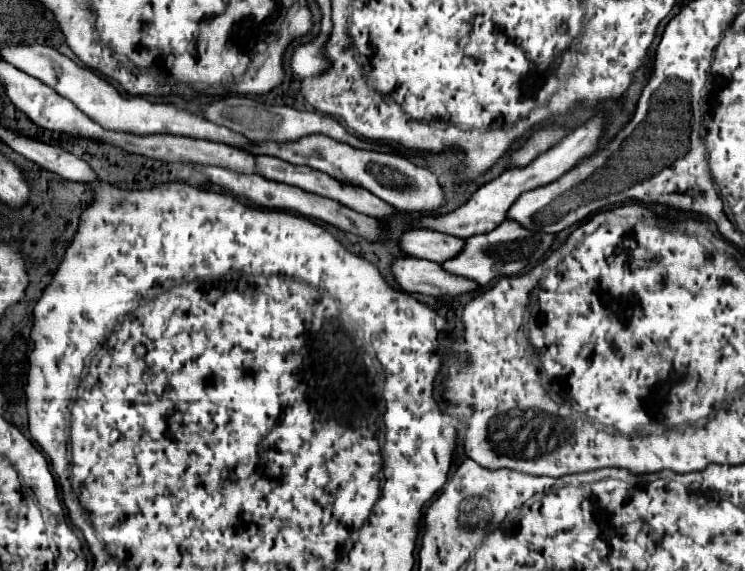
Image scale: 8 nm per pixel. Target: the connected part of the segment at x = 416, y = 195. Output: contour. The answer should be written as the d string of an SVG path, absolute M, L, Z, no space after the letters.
M306 135L306 137L292 141L292 143L264 141L264 143L256 143L252 147L252 153L254 155L274 155L274 157L280 157L280 159L294 163L294 165L308 165L316 171L328 173L330 177L334 177L342 183L364 187L400 211L434 213L436 209L440 209L446 203L444 191L438 183L438 177L432 171L416 167L414 163L410 163L398 155L356 149L356 147L350 147L348 143L334 141L326 135Z

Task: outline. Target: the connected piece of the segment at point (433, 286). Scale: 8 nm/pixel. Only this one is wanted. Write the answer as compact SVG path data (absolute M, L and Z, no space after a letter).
M398 259L392 265L392 273L398 281L398 285L406 293L422 293L432 297L442 295L464 295L476 291L480 285L474 285L472 281L466 281L466 277L454 277L452 273L446 273L438 263L426 261L426 259Z

